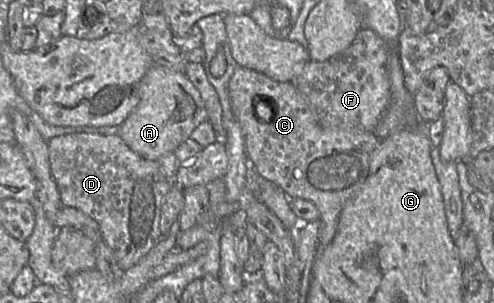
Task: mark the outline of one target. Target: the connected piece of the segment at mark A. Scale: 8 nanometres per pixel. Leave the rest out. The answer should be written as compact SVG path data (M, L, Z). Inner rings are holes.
M153 64L140 82L139 102L119 126L118 135L139 156L157 161L165 154L174 153L204 121L208 121L205 104L185 72Z

